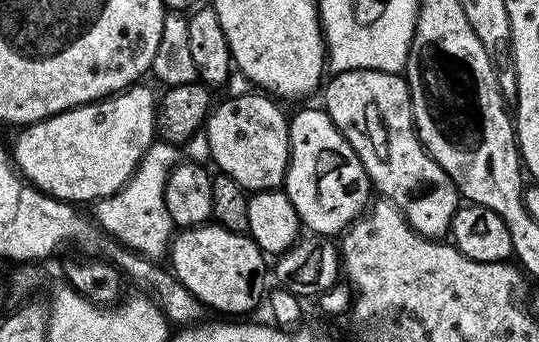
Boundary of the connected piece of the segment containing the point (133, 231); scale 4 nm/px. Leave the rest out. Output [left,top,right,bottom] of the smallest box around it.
[92,139,183,261]

